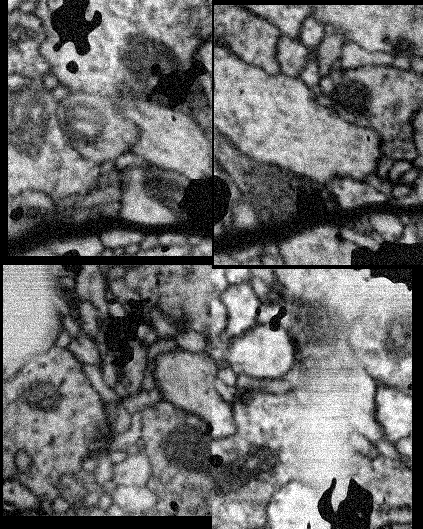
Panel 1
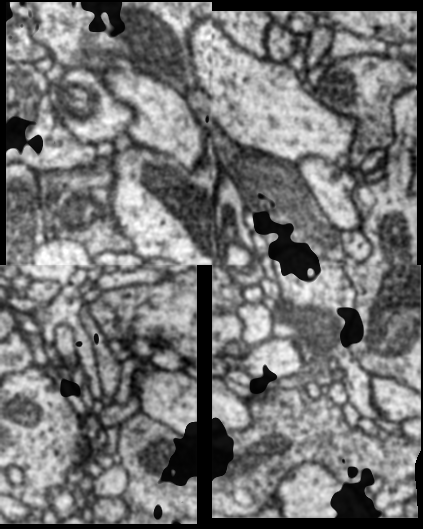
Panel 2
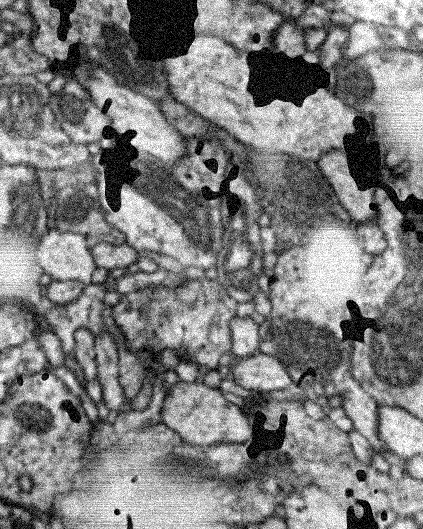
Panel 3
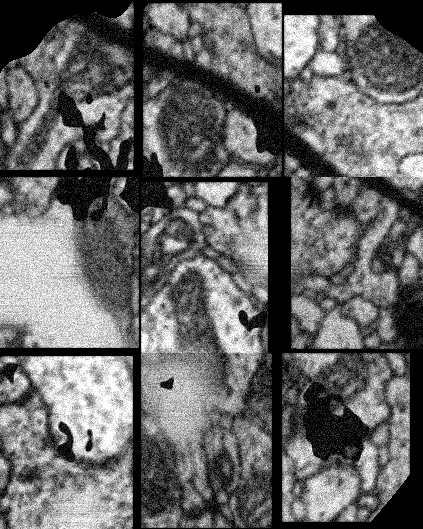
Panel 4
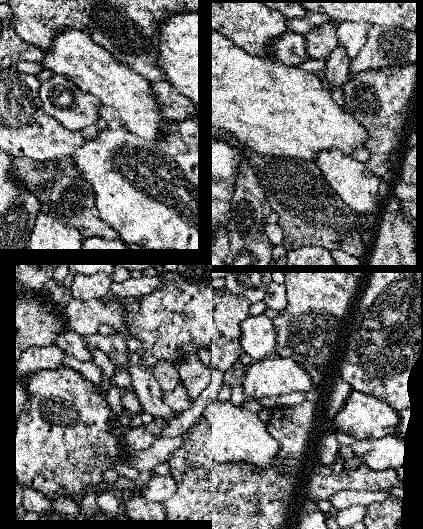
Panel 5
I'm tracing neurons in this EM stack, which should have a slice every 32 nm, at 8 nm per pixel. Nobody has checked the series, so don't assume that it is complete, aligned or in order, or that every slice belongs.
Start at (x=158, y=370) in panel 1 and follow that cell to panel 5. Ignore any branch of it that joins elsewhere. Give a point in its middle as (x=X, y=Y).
(x=223, y=432)

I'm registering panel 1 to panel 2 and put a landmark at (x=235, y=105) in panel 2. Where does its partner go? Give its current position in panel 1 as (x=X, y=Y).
(x=244, y=120)

